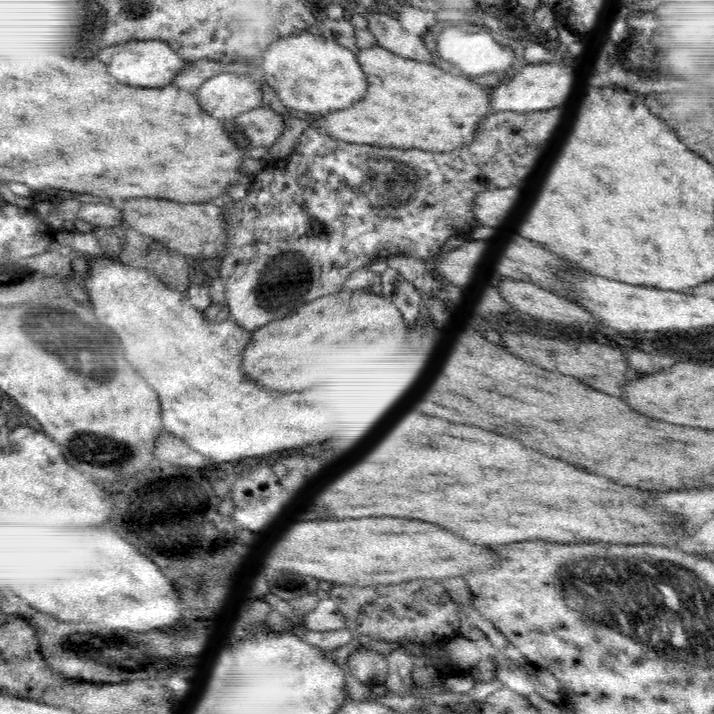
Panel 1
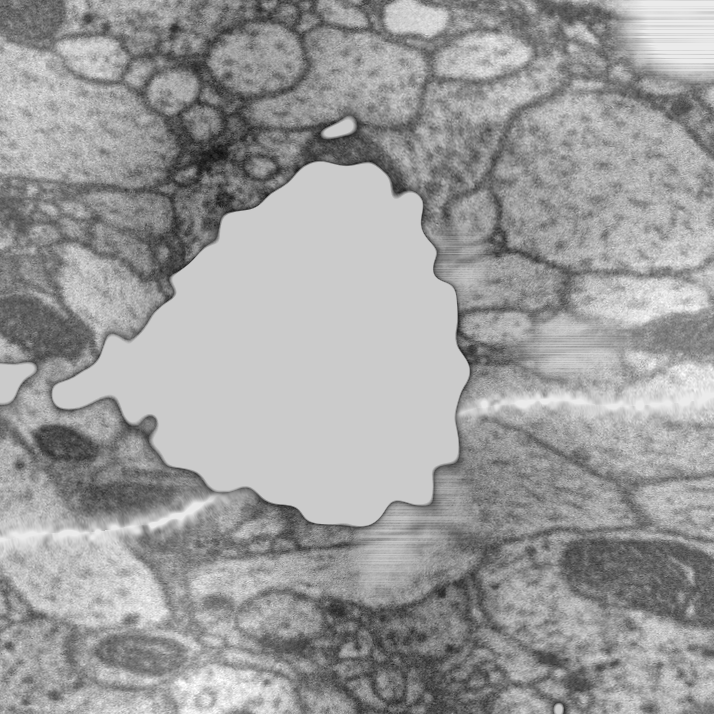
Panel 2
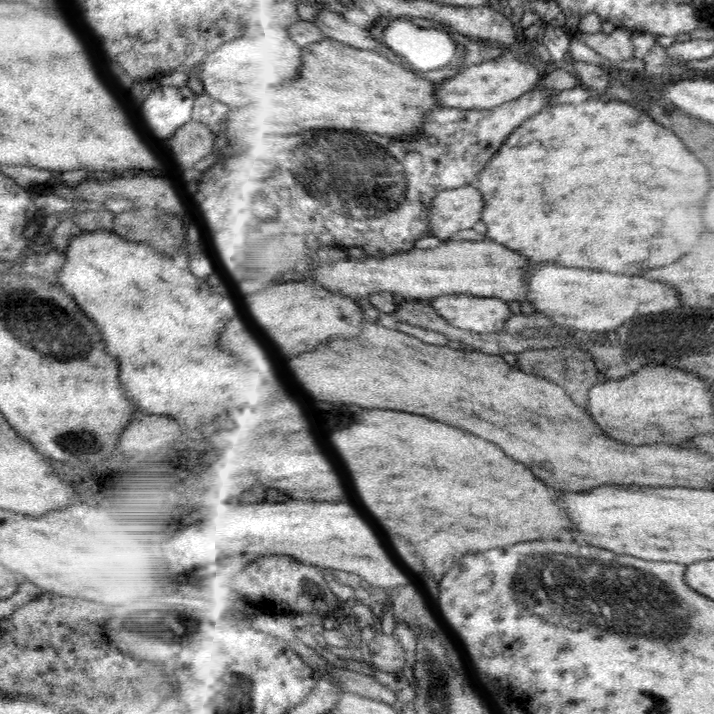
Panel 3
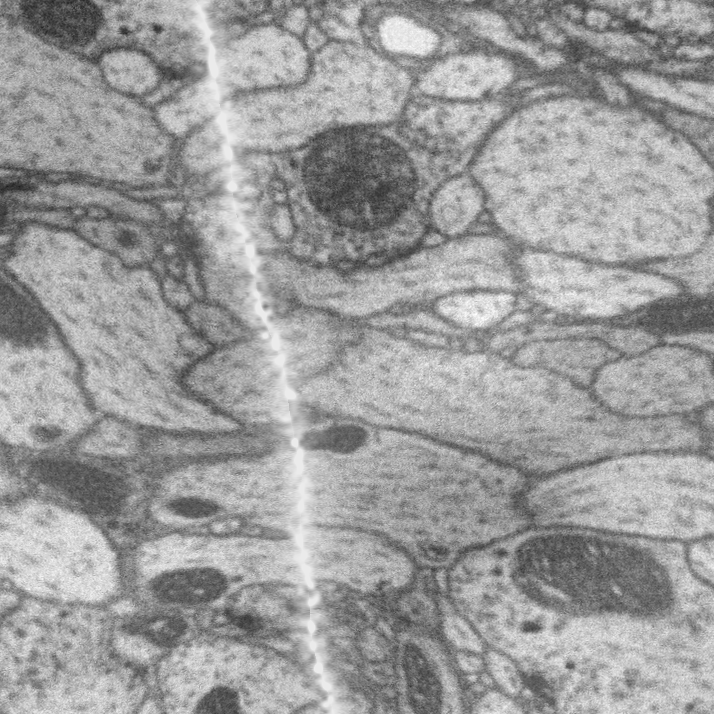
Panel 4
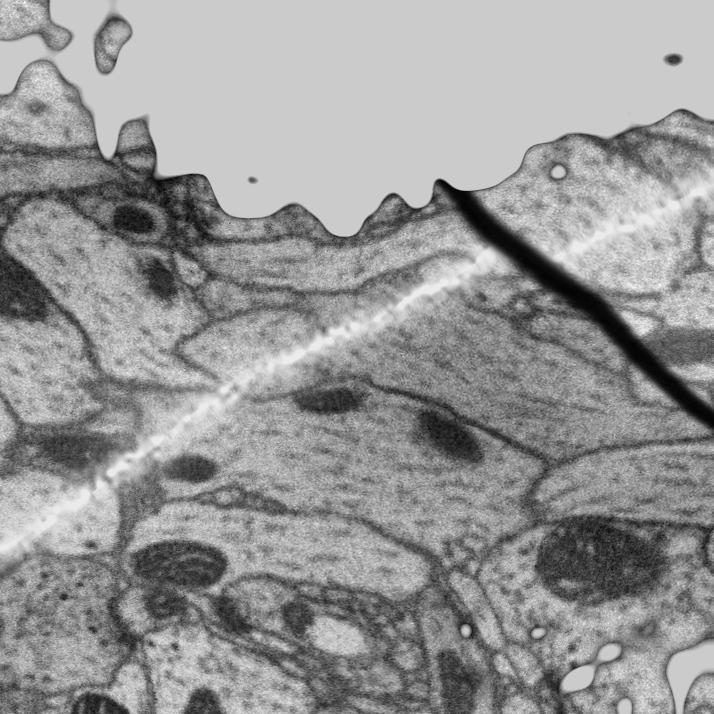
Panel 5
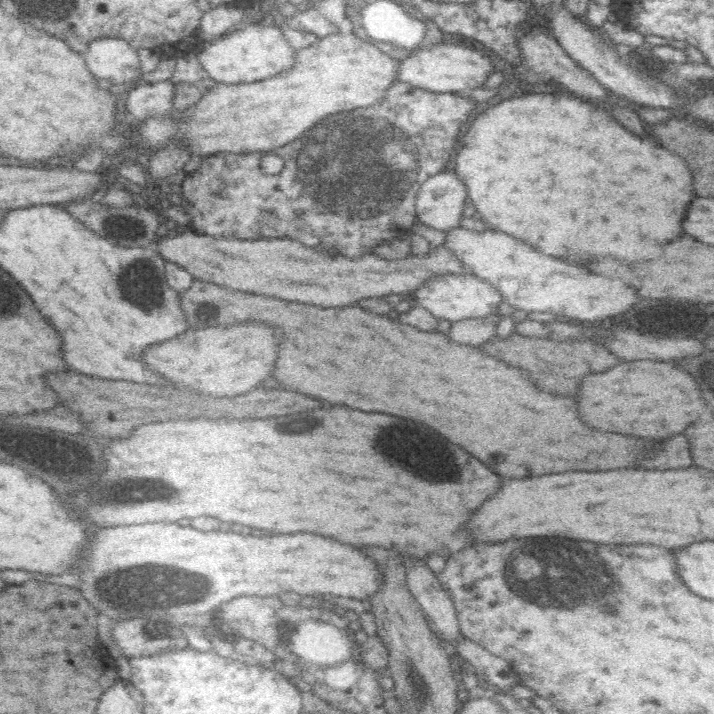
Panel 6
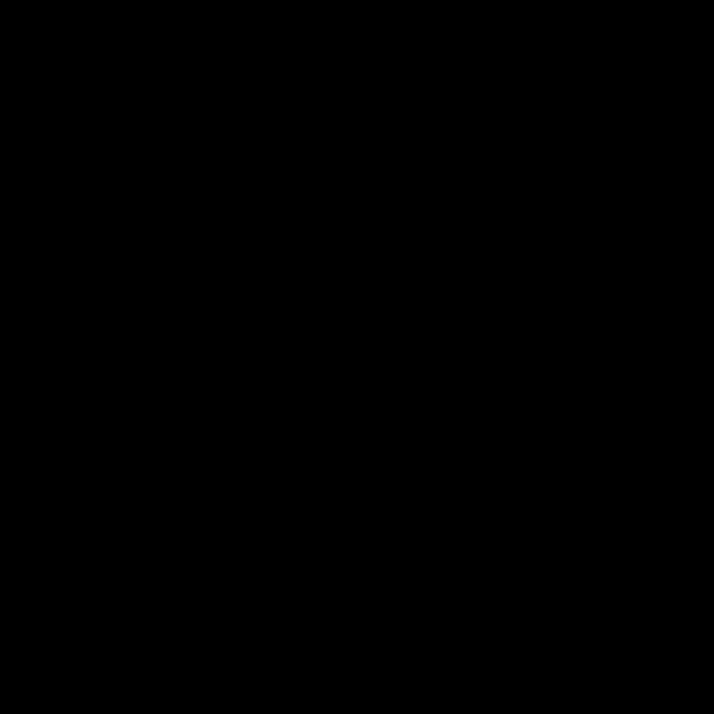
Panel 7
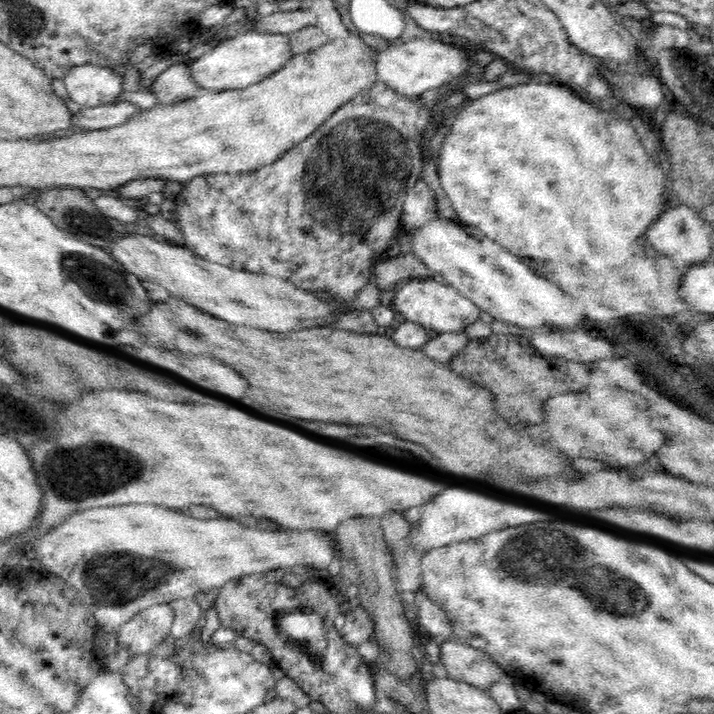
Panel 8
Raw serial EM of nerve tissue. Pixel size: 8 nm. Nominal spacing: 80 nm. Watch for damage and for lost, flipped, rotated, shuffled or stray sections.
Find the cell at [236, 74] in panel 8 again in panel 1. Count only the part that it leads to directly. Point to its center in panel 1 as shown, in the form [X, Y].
[313, 74]

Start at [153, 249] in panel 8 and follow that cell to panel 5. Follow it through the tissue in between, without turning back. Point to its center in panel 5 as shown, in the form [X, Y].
[290, 262]

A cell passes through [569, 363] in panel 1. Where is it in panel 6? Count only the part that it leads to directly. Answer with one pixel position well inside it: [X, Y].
[572, 358]

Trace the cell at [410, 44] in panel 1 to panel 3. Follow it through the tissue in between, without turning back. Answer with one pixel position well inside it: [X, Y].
[333, 25]

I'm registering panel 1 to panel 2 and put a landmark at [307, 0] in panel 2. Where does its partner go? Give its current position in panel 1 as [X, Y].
[355, 17]

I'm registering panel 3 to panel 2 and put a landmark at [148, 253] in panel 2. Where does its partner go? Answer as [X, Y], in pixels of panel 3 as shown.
[180, 241]

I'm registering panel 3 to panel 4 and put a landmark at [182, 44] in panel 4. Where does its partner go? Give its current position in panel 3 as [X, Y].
[147, 48]

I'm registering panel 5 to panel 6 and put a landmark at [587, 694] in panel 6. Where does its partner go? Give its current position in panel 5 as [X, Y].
[599, 684]

